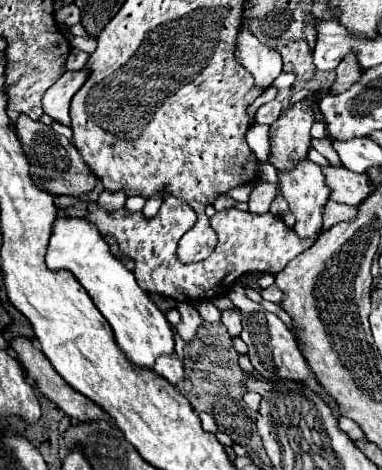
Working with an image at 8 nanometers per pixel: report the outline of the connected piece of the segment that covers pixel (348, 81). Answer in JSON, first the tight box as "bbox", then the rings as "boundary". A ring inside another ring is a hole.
{"bbox":[331,53,365,93],"boundary":[[[349,53],[349,57],[345,57],[339,67],[335,69],[337,79],[331,87],[331,93],[343,93],[345,89],[349,89],[349,85],[353,85],[353,81],[361,79],[361,71],[365,71],[359,63],[357,63],[357,53]]]}

